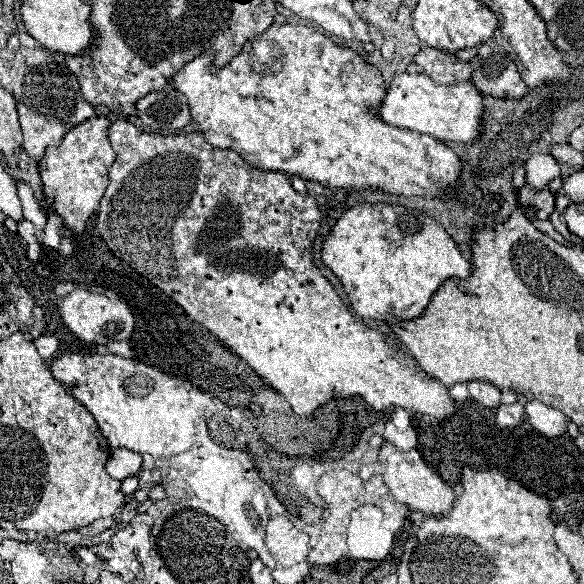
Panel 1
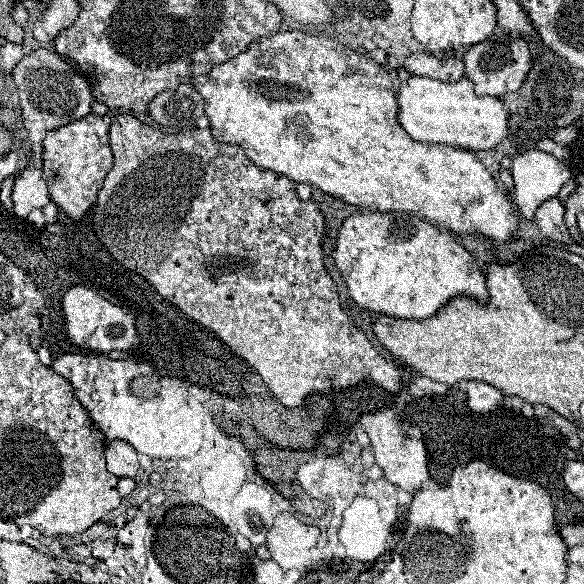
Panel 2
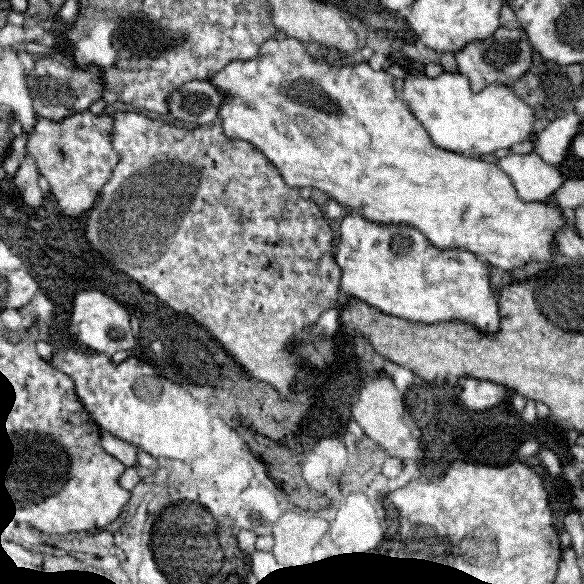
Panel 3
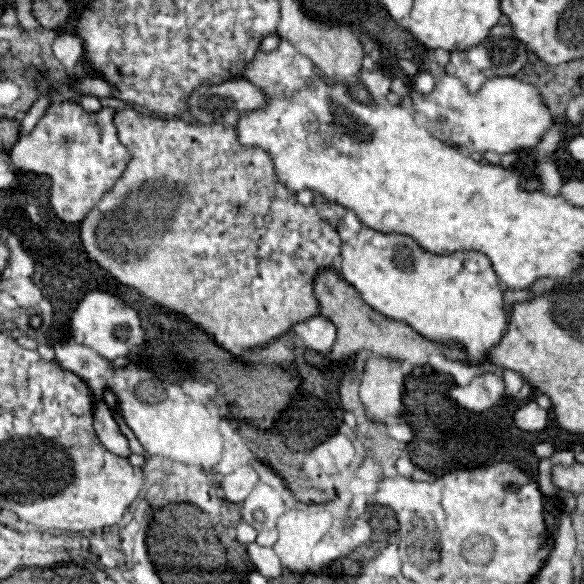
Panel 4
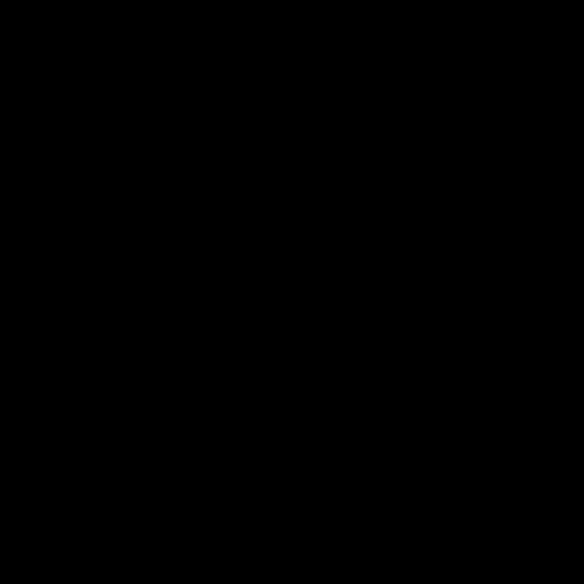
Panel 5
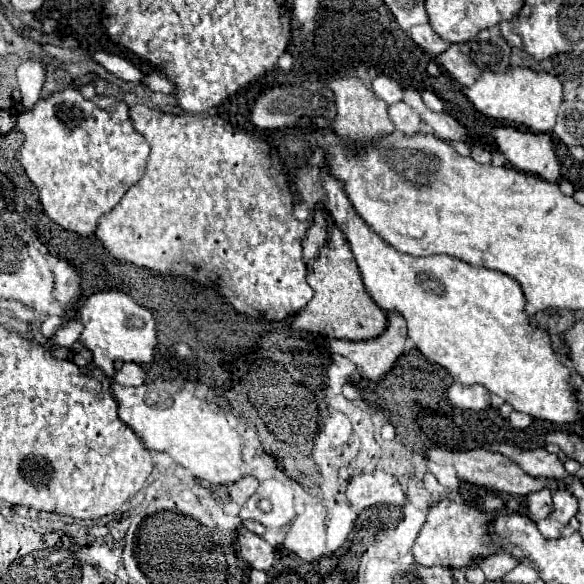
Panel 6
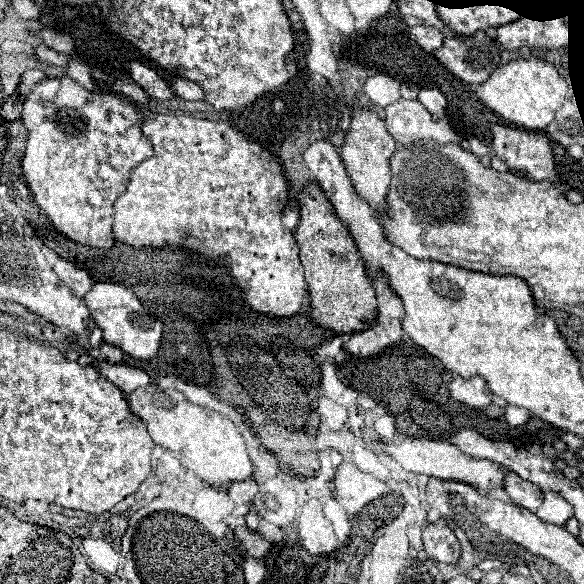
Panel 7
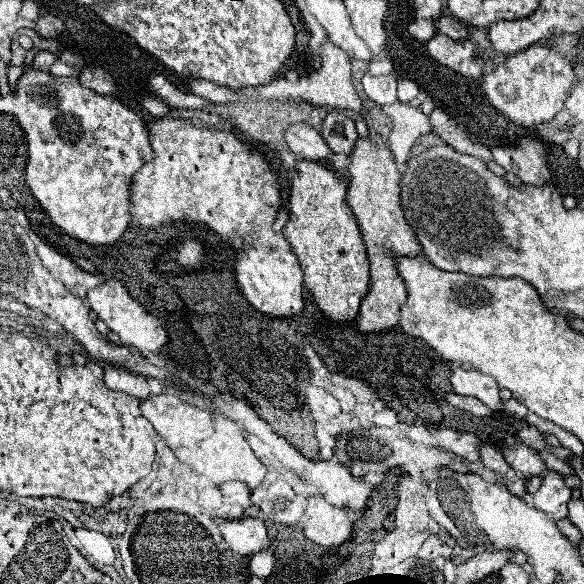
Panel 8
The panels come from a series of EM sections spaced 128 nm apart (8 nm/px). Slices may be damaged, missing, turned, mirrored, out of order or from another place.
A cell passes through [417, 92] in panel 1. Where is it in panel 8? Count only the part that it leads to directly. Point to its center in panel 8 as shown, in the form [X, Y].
[531, 87]

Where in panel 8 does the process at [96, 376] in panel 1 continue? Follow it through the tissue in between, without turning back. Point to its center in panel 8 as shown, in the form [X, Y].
[213, 446]

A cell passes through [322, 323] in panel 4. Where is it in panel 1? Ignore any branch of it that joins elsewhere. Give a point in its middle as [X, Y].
[393, 261]

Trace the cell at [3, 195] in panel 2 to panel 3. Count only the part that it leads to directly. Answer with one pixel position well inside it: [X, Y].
[17, 153]

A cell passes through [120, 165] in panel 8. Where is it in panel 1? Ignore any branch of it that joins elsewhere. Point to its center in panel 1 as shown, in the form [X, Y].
[79, 167]

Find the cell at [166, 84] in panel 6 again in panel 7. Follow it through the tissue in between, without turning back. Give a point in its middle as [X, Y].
[189, 90]

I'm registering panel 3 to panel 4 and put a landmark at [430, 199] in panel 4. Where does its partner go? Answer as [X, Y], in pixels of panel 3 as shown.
[430, 199]

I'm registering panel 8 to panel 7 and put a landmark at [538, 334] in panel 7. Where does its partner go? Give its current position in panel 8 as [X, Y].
[538, 334]

